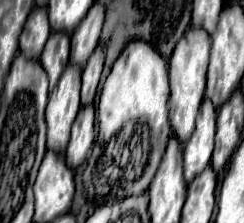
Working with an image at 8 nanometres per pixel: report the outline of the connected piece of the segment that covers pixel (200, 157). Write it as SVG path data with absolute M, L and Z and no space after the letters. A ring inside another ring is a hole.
M205 98L197 116L197 126L189 142L183 146L183 168L185 168L185 180L193 182L205 166L211 164L211 154L213 154L213 138L215 138L215 118L217 112L213 104Z

